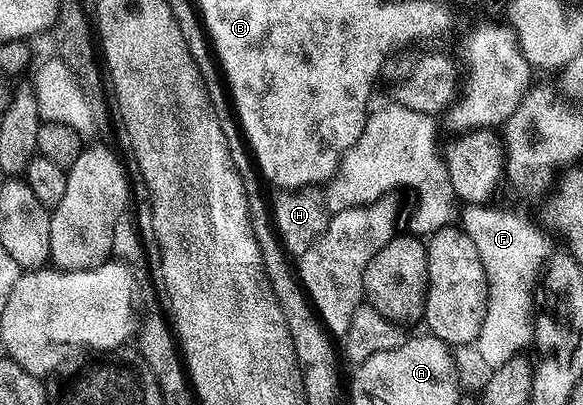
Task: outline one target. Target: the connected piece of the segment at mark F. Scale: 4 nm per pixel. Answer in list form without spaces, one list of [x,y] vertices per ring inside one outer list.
[[[491,203],[464,204],[461,209],[461,228],[469,239],[473,239],[477,255],[481,255],[481,267],[485,267],[487,310],[485,323],[481,323],[477,348],[480,359],[491,371],[520,356],[523,348],[532,344],[537,290],[541,285],[541,274],[553,252],[552,238],[546,228],[538,229],[529,218],[509,209],[494,209],[493,206]]]

